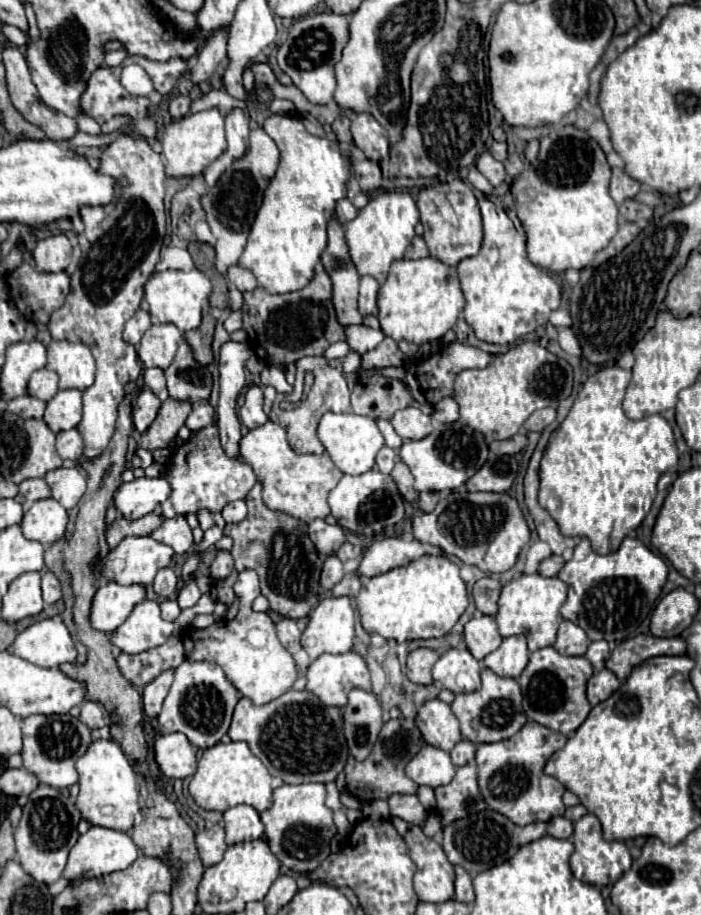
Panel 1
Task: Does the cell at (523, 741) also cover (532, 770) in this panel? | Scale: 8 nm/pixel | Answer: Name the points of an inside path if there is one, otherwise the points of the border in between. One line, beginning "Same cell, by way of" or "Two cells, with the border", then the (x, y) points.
Same cell, by way of (526, 756)

